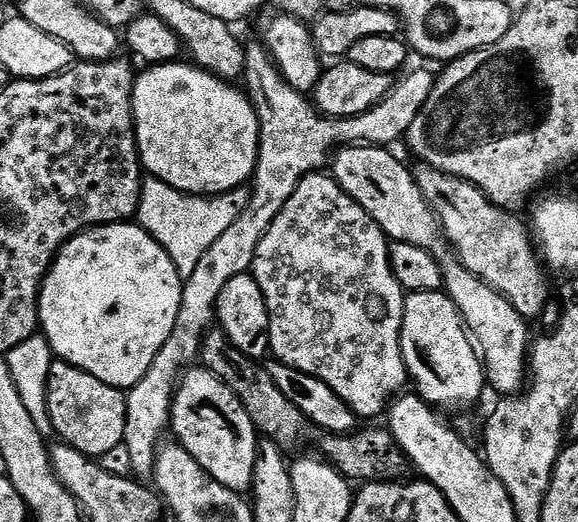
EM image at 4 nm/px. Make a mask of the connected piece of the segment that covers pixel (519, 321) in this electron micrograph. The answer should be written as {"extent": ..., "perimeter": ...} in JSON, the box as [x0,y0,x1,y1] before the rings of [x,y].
{"extent":[332,146,532,396],"perimeter":[[[343,146],[333,155],[332,177],[349,198],[356,200],[356,204],[360,204],[364,212],[376,220],[387,239],[416,244],[416,248],[424,248],[438,261],[445,293],[450,295],[462,313],[466,329],[480,351],[487,383],[495,386],[502,396],[519,393],[528,378],[528,351],[532,334],[526,331],[527,319],[519,316],[508,299],[464,268],[458,255],[450,249],[440,233],[438,218],[431,212],[420,188],[415,184],[411,167],[406,167],[396,155],[390,153],[394,152],[380,146]]]}

